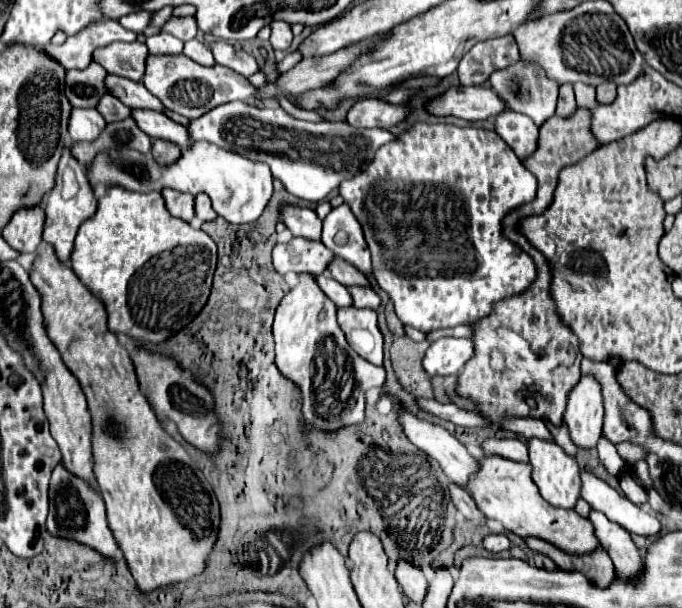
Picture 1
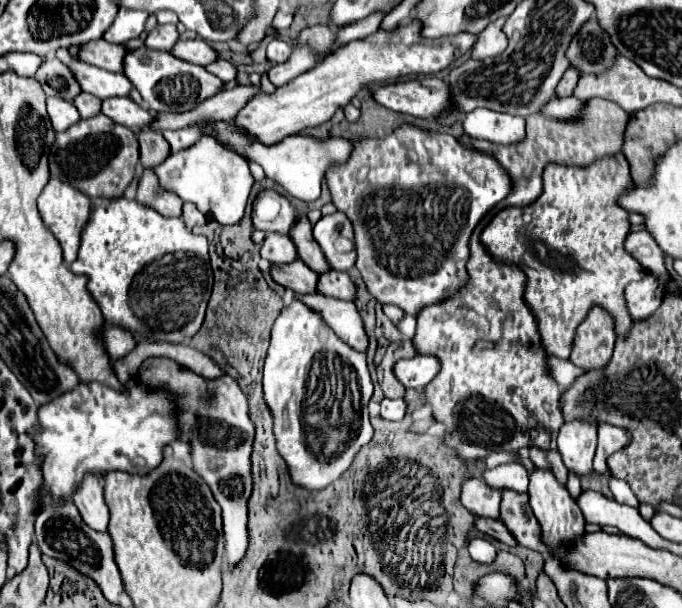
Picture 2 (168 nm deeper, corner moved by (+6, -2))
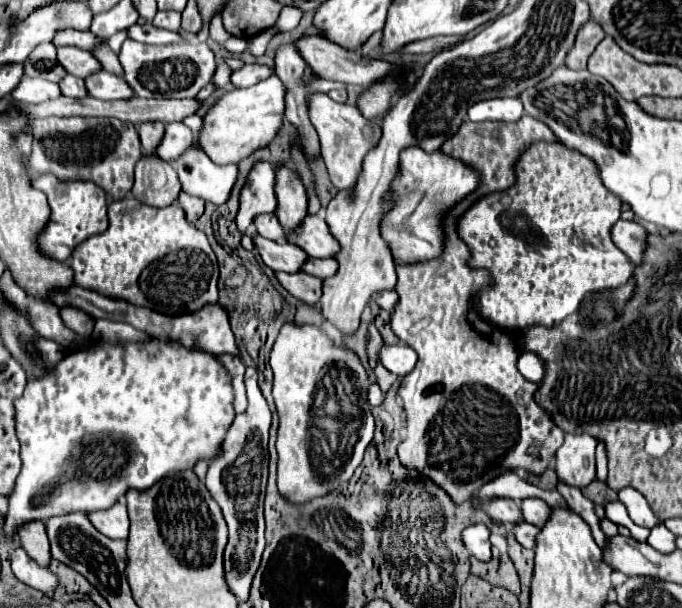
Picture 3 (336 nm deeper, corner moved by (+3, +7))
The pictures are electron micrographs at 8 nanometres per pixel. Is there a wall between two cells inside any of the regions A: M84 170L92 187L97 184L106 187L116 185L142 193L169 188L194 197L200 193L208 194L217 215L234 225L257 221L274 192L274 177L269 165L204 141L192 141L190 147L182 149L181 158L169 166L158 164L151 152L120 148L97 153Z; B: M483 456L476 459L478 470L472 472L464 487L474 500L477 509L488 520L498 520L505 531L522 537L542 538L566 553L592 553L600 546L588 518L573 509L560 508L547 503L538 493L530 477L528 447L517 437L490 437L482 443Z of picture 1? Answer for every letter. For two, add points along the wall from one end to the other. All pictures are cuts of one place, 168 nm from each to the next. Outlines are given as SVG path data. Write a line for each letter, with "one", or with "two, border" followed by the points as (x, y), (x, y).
A: one
B: two, border (484, 455), (494, 453), (514, 461), (525, 461), (527, 463)

